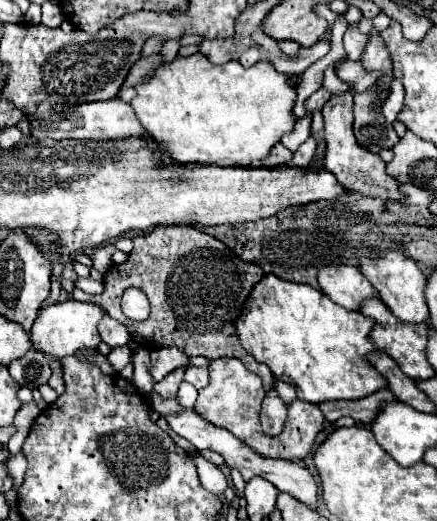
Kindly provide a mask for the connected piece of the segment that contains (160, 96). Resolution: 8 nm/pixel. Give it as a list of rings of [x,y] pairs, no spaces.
[[[195,53],[195,55],[191,55],[191,57],[175,57],[169,65],[163,65],[163,67],[159,67],[159,69],[155,69],[155,71],[149,75],[147,83],[135,85],[135,91],[137,91],[137,95],[135,95],[135,99],[131,101],[131,107],[135,109],[137,119],[141,121],[141,125],[145,127],[145,131],[163,147],[163,151],[167,151],[167,155],[169,155],[173,161],[177,161],[179,165],[191,165],[191,163],[205,165],[205,163],[225,161],[225,165],[243,165],[243,167],[247,167],[247,165],[251,165],[251,161],[261,161],[261,159],[265,159],[265,157],[269,155],[271,147],[273,147],[275,143],[279,143],[281,137],[293,129],[293,123],[295,123],[295,117],[293,117],[293,113],[291,113],[291,109],[293,109],[293,105],[295,105],[295,89],[287,83],[287,77],[281,75],[281,73],[277,73],[275,67],[273,67],[271,63],[267,63],[267,61],[259,61],[259,63],[255,63],[253,67],[243,67],[241,63],[235,63],[235,61],[223,63],[223,65],[213,65],[213,63],[211,63],[205,55],[201,55],[201,53]]]

